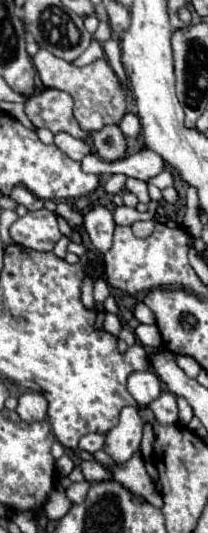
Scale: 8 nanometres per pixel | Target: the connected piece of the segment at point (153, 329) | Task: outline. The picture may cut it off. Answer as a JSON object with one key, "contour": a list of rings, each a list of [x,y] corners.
{"contour":[[[140,324],[134,333],[143,346],[158,348],[161,345],[162,338],[155,324]]]}

